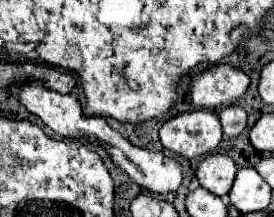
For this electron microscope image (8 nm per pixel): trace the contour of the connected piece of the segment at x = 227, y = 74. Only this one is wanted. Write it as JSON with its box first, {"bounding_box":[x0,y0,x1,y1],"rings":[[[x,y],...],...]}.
{"bounding_box":[191,65,249,107],"rings":[[[213,65],[191,83],[191,97],[197,107],[229,107],[249,89],[249,75],[231,65]]]}

